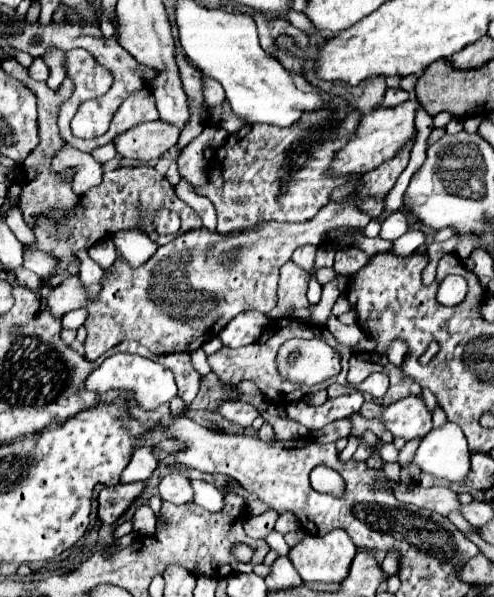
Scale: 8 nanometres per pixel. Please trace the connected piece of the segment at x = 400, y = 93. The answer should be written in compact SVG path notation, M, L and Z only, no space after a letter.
M389 88L385 92L385 98L383 98L383 106L397 106L397 104L403 104L405 100L409 98L409 92L401 90L401 88Z

